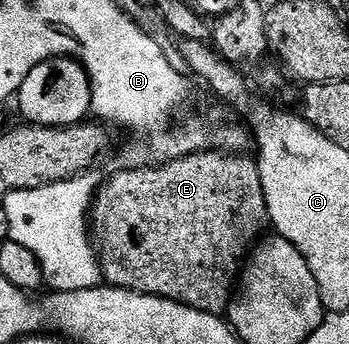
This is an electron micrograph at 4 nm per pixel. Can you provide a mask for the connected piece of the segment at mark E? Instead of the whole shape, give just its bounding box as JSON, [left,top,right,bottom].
[89,150,268,316]

